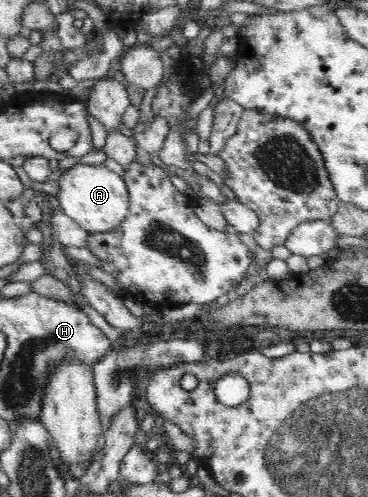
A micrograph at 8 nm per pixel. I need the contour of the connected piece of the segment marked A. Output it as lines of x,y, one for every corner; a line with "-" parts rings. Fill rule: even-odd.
103,164
75,165
63,171
57,195
63,212
91,234
107,233
121,225
130,212
130,195
124,176

